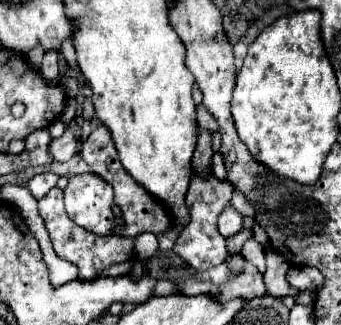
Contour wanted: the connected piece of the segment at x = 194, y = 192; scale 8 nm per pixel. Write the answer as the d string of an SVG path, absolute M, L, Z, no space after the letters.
M192 172L190 176L190 188L186 194L186 208L190 212L190 222L182 228L182 232L176 238L174 244L174 254L180 256L182 260L186 260L190 266L198 268L198 270L210 270L214 266L220 266L224 262L224 258L228 256L226 244L224 244L224 236L218 232L218 216L222 214L222 210L230 204L234 194L232 184L228 184L226 180L216 178L212 172L208 174L198 174Z

